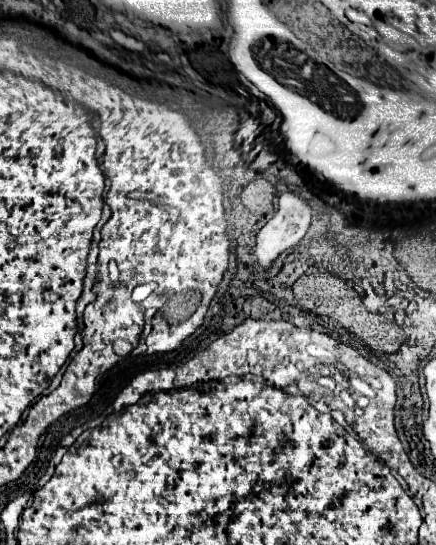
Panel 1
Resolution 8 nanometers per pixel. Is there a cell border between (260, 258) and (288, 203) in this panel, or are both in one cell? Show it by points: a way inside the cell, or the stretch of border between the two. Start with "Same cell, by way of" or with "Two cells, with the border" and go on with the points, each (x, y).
Same cell, by way of (285, 223)

